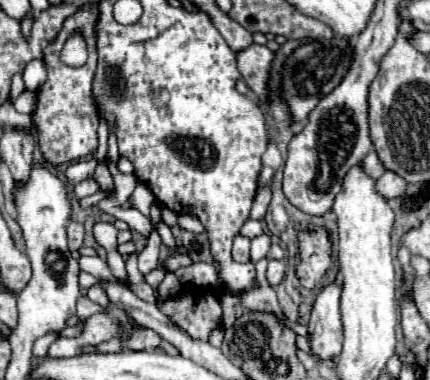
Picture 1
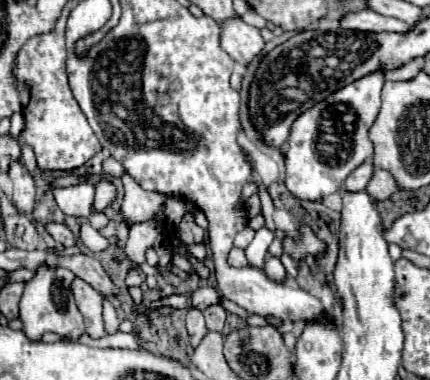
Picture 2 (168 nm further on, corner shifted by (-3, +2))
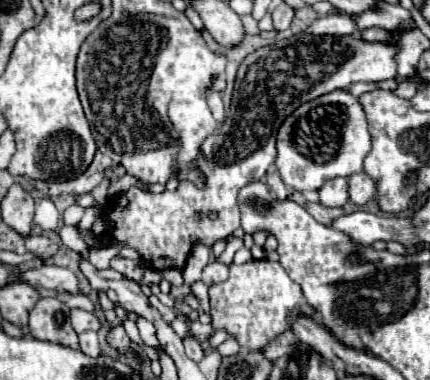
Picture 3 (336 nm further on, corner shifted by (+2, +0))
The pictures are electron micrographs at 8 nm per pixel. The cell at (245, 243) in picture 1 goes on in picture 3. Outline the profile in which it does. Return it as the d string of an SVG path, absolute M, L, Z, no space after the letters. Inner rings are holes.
M211 261L211 263L203 269L201 281L207 283L207 285L213 285L213 283L223 283L227 277L229 277L229 265L225 265L225 263L221 263L221 261Z

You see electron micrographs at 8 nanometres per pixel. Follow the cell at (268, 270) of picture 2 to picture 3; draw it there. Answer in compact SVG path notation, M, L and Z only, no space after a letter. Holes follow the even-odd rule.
M251 261L245 265L231 265L229 279L209 287L209 303L213 329L227 329L237 337L241 347L263 349L269 341L287 331L289 315L303 301L301 287L289 279L281 263Z

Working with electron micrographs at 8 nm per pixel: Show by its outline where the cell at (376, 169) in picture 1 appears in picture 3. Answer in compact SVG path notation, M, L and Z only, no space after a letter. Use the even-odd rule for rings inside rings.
M331 179L319 189L321 203L325 207L343 207L349 201L349 179Z

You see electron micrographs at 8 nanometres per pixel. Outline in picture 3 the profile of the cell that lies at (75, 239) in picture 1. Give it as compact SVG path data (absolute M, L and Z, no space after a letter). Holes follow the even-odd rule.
M29 235L29 237L25 239L25 245L27 245L29 251L39 253L39 255L43 255L43 257L53 257L53 255L57 253L57 243L51 241L51 239L45 237L45 235Z

